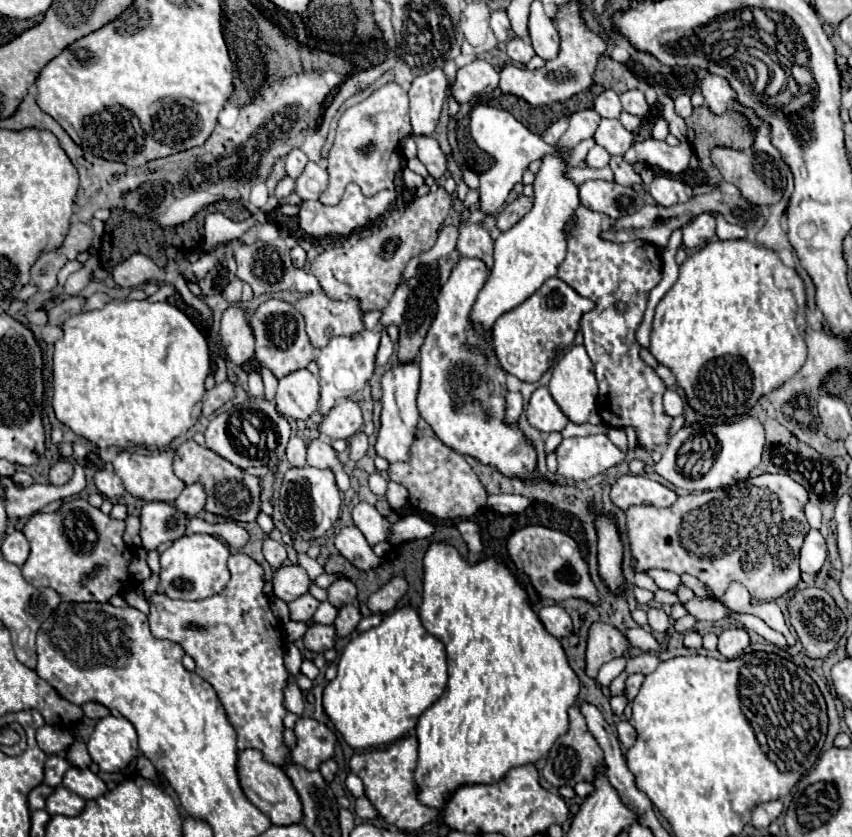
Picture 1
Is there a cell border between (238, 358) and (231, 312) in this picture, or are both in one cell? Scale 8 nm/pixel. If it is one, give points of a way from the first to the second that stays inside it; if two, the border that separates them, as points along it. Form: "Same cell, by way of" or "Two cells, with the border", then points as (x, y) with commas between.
Same cell, by way of (238, 335)

